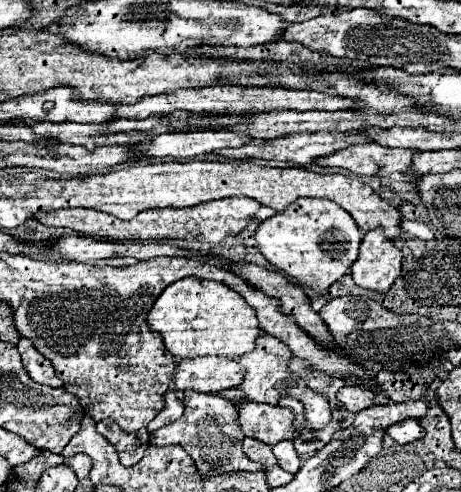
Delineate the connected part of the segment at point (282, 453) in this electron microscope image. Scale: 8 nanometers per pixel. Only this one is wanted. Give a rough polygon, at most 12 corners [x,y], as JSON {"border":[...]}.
{"border":[[292,442],[272,446],[278,464],[296,474],[300,458]]}

